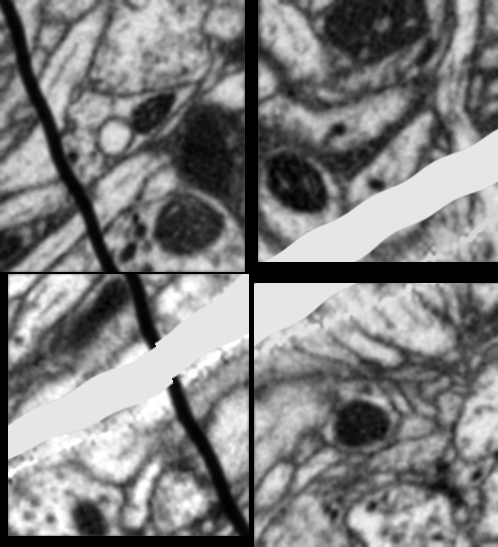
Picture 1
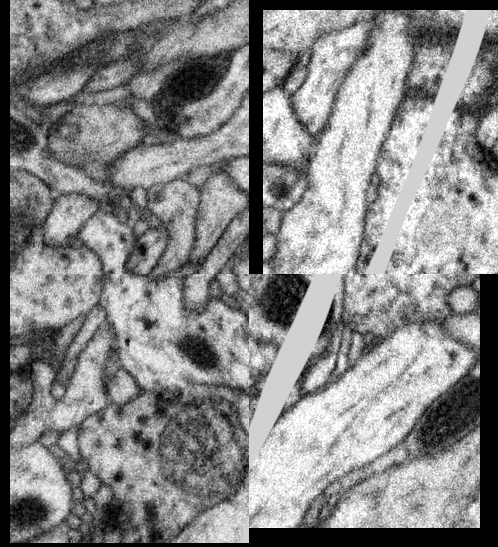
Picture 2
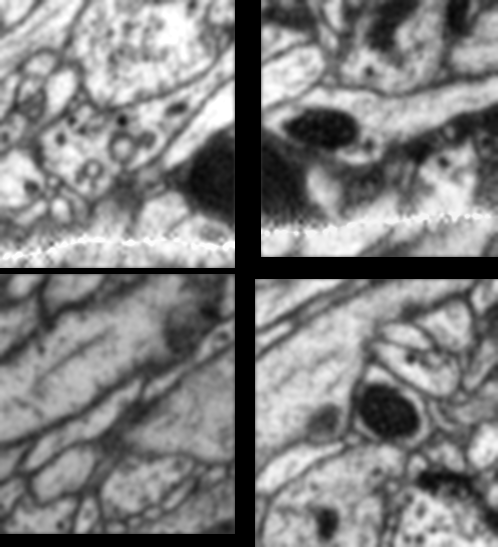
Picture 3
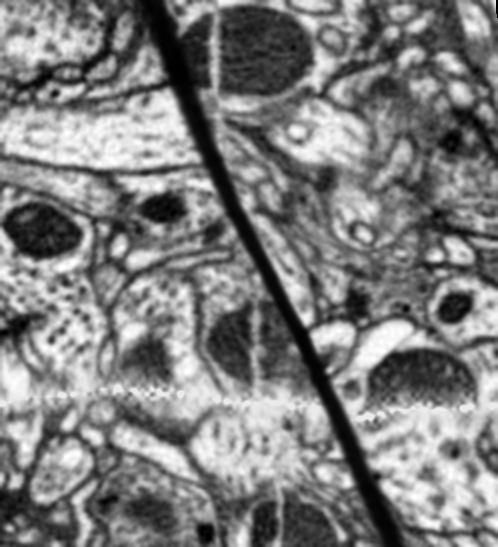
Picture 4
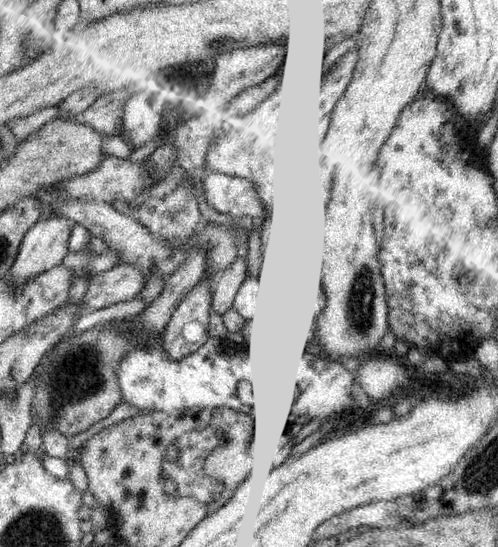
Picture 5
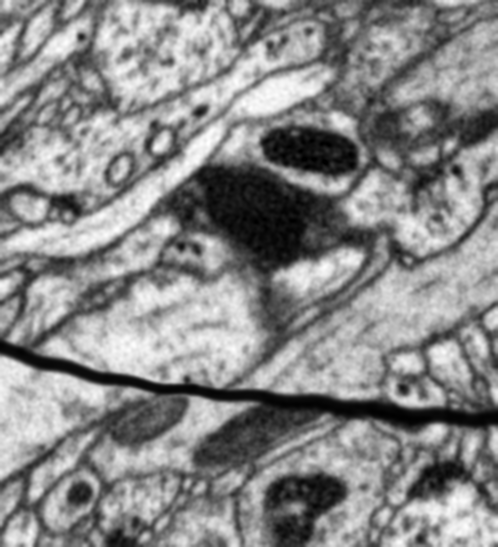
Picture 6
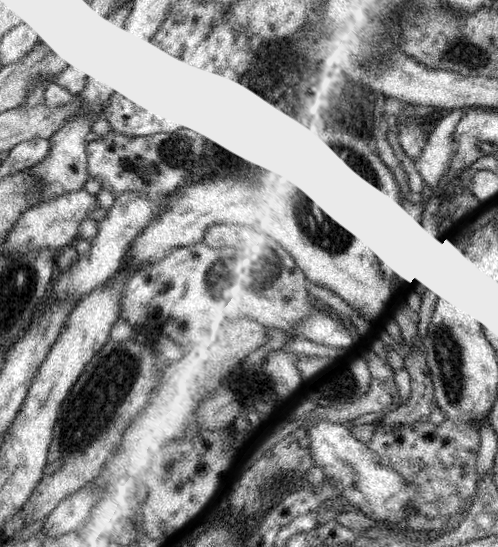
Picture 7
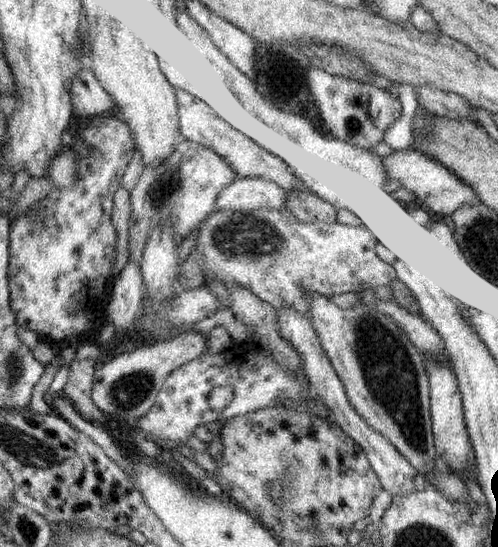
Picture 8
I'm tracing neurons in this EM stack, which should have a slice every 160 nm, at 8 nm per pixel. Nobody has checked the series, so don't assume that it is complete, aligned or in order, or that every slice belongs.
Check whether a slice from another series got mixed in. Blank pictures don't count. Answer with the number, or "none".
4

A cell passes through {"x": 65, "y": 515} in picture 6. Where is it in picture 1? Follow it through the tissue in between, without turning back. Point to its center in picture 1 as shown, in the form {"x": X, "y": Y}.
{"x": 113, "y": 462}

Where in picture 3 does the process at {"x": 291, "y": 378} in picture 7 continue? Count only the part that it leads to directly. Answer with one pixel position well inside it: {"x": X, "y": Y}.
{"x": 288, "y": 466}

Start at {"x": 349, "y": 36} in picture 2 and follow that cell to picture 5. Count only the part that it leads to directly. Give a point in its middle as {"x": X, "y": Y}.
{"x": 268, "y": 123}

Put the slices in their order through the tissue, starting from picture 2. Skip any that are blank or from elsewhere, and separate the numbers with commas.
2, 5, 8, 7, 1, 3, 6

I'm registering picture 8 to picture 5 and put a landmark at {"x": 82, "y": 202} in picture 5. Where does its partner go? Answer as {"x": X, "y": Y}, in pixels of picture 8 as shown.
{"x": 407, "y": 187}

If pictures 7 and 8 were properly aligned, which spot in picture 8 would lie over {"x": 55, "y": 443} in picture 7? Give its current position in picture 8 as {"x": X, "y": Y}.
{"x": 419, "y": 402}

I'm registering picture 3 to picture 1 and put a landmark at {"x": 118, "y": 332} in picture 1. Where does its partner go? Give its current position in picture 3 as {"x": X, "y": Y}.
{"x": 109, "y": 353}

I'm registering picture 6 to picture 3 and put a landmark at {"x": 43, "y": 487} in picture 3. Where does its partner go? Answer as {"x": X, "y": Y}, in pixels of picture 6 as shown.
{"x": 66, "y": 499}

